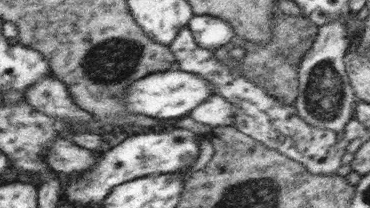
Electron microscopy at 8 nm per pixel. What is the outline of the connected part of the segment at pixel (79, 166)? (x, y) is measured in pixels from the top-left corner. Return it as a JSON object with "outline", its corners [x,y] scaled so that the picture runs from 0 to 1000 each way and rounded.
{"outline":[[[159,668],[130,731],[130,774],[157,827],[200,837],[200,827],[222,832],[249,817],[265,788],[270,745],[200,678]]]}

